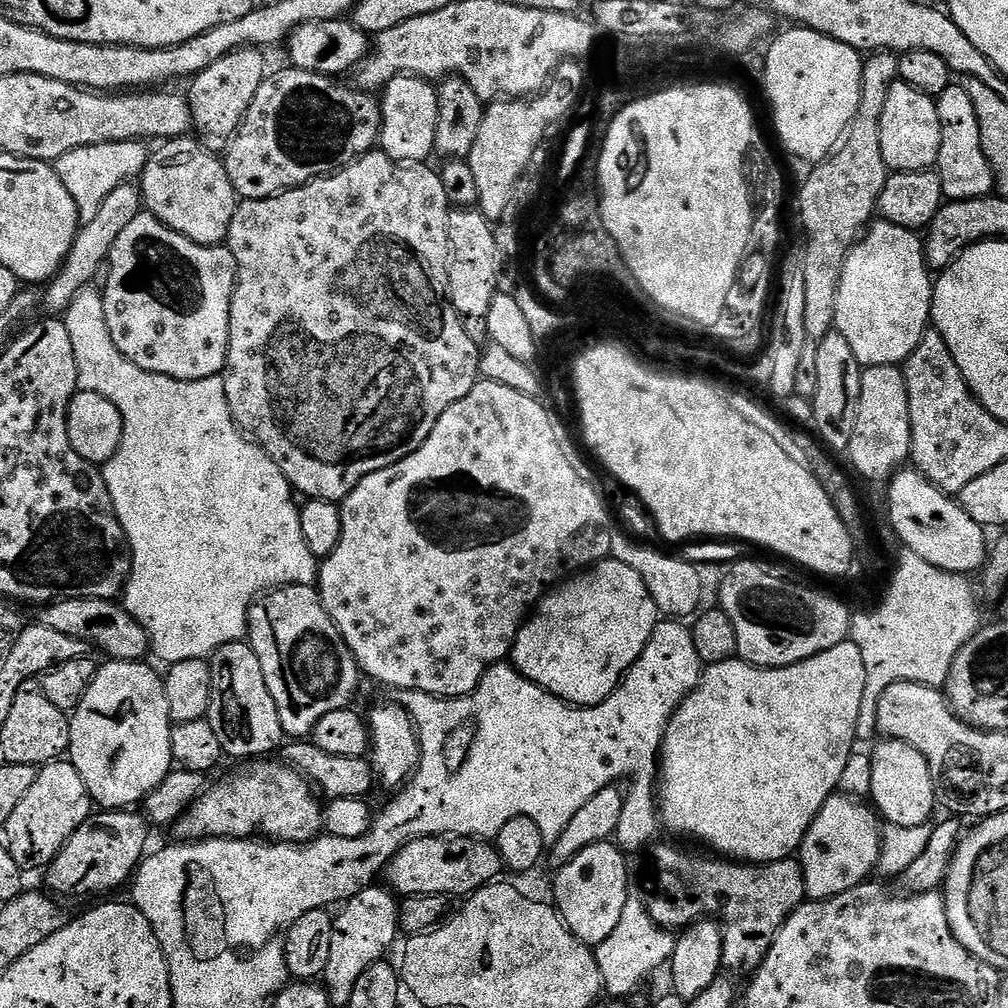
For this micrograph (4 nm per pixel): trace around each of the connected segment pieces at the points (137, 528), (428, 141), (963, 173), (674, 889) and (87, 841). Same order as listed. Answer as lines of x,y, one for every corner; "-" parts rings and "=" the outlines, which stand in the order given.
89,286
82,289
70,302
62,319
66,330
70,330
70,343
74,346
74,362
78,362
79,391
102,394
122,414
122,442
114,454
114,458
103,465
104,481
110,490
114,502
116,517
128,539
128,551
132,554
132,572
124,585
122,603
126,611
139,622
142,630
146,630
151,655
165,660
165,665
171,666
187,660
208,660
222,646
244,640
248,634
248,612
254,601
261,594
267,594
274,588
285,588
291,584
313,586
320,575
318,558
306,546
306,537
302,532
301,505
292,484
282,474
278,462
266,454
257,441
240,431
230,414
230,406
226,402
226,386
223,375
202,378
201,380
175,380
169,376
159,376
153,372
142,370
118,346
114,346
114,338
110,338
110,326
106,326
104,313
104,297
101,289
=
395,76
388,84
388,87
383,89
382,99
380,100
380,139
379,147
385,154
398,164
423,164
429,158
428,155
433,155
436,152
436,131
438,130
438,94
436,93
437,85
435,83
421,80
418,76
=
953,82
942,94
935,97
938,110
938,122
942,122
942,146
938,150
935,171
940,174
942,190
949,201
973,200
993,195
996,179
992,176
990,164
986,162
986,154
982,154
982,138
978,130
978,114
974,114
974,102
970,102
970,94
962,90
959,82
=
659,844
655,845
651,853
652,860
656,863
656,889
652,892
652,898
650,896
647,901
650,918
658,927
669,930
683,930
695,921
718,918
724,934
723,967
732,974
755,972
766,958
774,938
788,921
790,913
805,903
804,875
799,859
774,860
771,864
733,862
712,854
703,856
700,852
687,852
686,849
675,848
672,844
=
100,810
89,816
62,846
46,869
49,893
60,896
100,896
131,881
146,855
150,824
136,810

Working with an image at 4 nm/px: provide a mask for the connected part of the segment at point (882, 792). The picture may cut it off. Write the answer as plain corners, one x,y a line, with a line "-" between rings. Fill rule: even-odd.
885,739
875,745
872,758
871,803
875,811
893,828
922,828
929,823
932,811
937,811
938,797
927,760
905,741

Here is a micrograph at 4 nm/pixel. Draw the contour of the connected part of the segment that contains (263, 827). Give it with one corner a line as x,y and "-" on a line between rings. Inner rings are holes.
256,758
241,763
239,767
225,780
209,783
176,821
174,831
177,841
199,842
213,838
250,840
263,837
265,832
269,841
303,846
321,835
324,828
321,797
295,768
289,768
283,762
275,764
272,758

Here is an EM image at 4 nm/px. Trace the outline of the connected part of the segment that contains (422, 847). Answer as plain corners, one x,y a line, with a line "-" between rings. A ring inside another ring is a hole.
427,836
412,840
386,869
387,887
397,897
442,894
449,898
467,897
485,884
491,884
502,872
500,856
491,843
467,836

